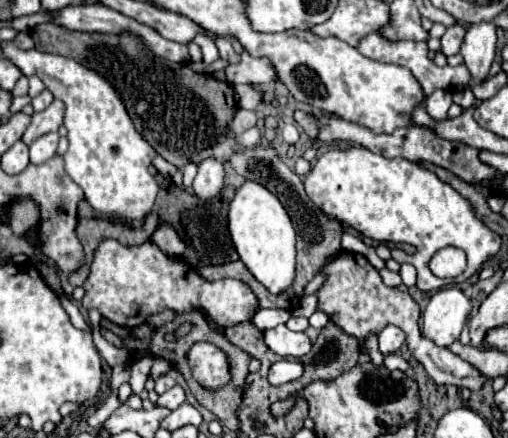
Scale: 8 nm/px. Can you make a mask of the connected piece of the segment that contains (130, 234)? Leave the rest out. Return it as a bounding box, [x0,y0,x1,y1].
[68,213,158,287]

